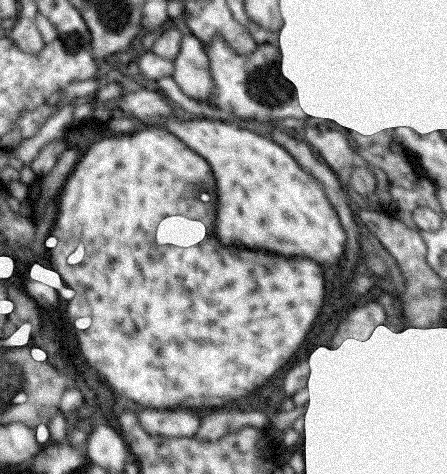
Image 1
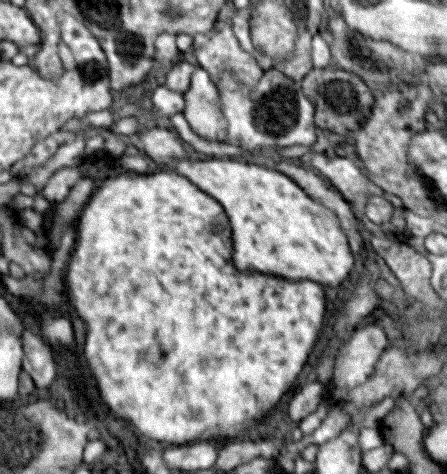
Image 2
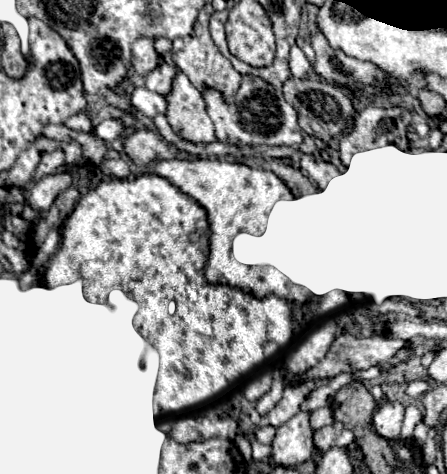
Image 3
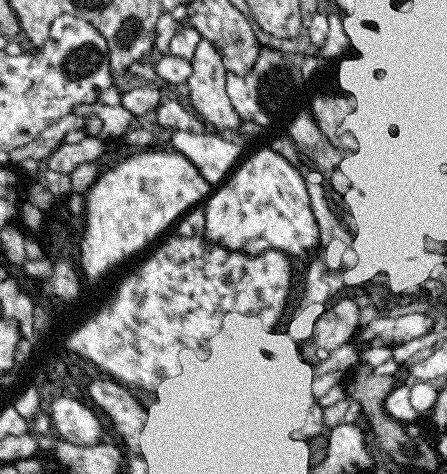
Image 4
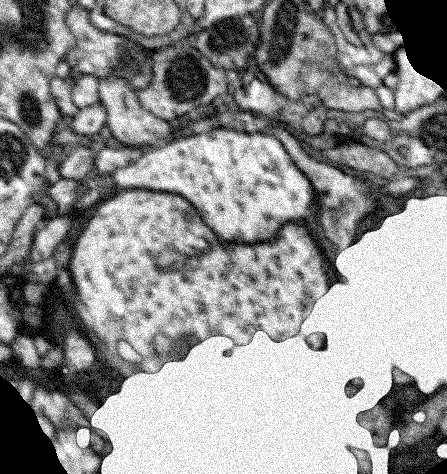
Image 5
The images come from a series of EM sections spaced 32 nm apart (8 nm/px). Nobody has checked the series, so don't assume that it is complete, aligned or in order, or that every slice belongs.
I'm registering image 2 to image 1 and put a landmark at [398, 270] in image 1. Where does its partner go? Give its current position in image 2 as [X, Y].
[399, 291]

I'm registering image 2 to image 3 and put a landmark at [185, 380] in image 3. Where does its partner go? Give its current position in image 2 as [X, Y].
[215, 371]

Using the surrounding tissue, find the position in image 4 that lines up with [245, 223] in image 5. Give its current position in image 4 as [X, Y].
[237, 231]

